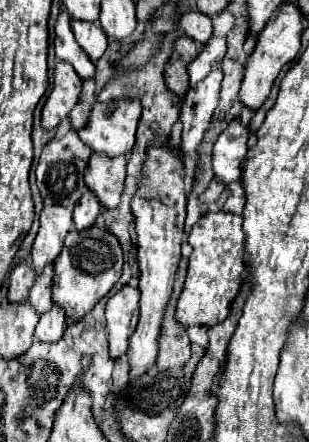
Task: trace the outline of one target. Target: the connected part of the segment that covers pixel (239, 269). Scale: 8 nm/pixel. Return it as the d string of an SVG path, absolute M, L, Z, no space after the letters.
M217 211L207 213L201 217L201 221L191 229L189 233L189 245L193 247L193 253L189 257L187 277L183 291L177 299L177 323L183 327L203 325L213 327L221 323L231 309L231 303L235 295L239 293L241 279L245 273L245 261L243 261L243 217Z

